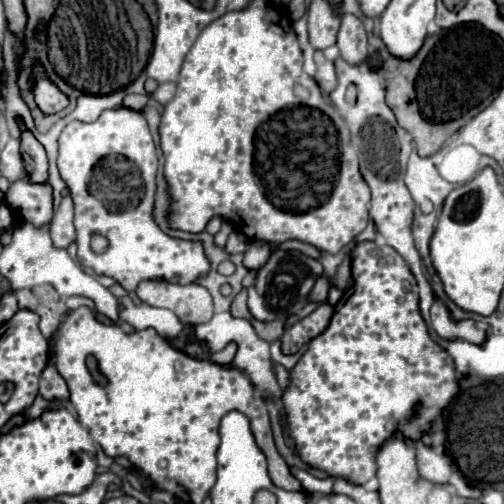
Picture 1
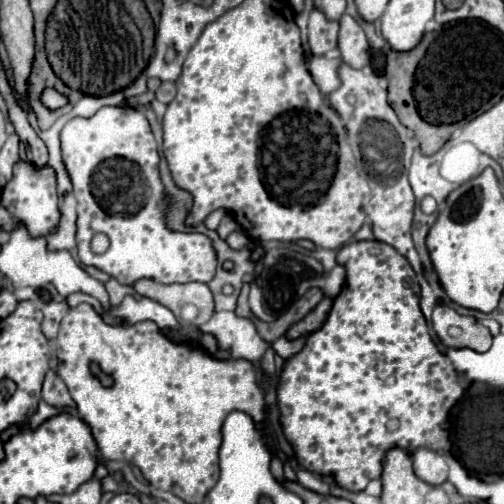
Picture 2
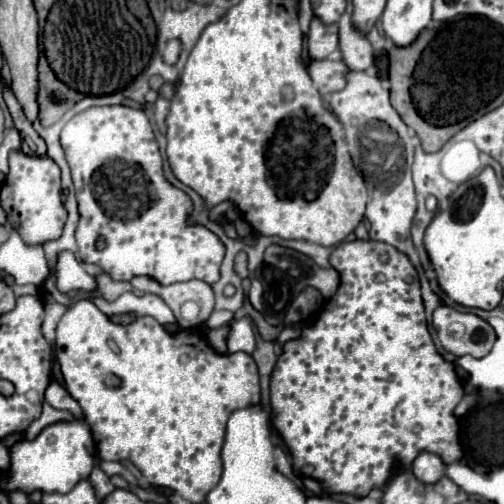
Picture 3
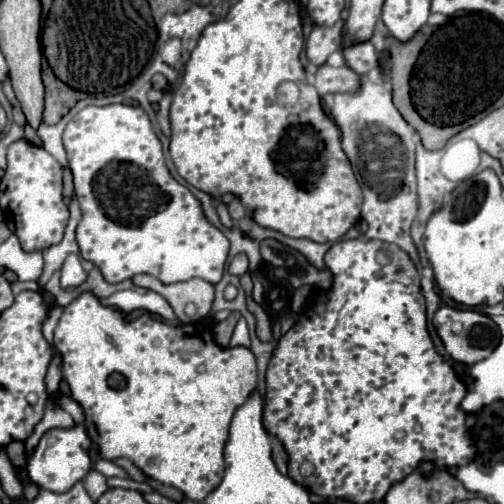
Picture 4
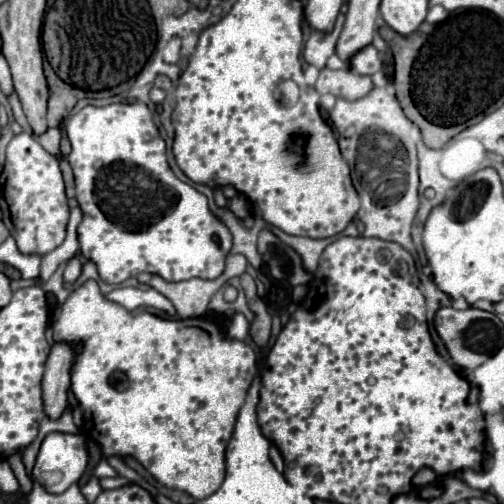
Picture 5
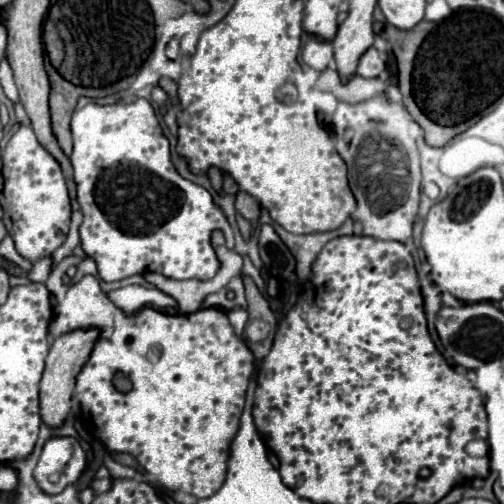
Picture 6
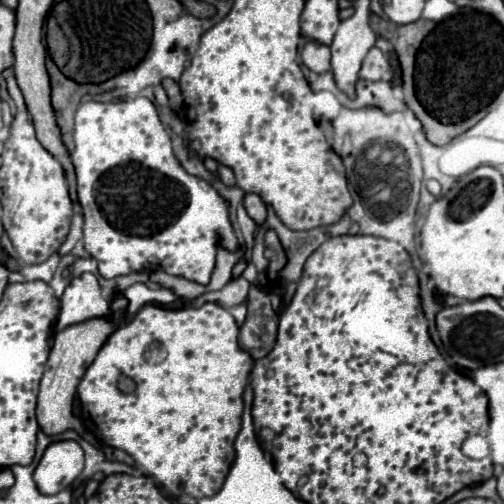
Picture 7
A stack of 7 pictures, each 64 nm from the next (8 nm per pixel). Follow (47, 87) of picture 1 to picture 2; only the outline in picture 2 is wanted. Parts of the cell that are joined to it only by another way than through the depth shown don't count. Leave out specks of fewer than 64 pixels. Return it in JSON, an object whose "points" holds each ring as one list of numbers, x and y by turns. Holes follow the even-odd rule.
{"points":[[46,88,46,90,44,90,42,100,44,100,44,106,48,106,48,108,52,108,52,110,62,108,62,106,68,104,68,100,66,100,60,92,56,92,56,90,52,90,52,88]]}

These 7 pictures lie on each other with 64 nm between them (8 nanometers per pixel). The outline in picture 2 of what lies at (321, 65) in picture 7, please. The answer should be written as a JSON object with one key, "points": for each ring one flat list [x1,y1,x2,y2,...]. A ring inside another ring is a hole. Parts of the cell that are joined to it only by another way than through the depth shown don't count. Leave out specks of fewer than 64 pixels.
{"points":[[314,8,308,22,310,52,316,56,324,56,328,50,336,48,336,38,338,38,338,22,326,20,326,16]]}

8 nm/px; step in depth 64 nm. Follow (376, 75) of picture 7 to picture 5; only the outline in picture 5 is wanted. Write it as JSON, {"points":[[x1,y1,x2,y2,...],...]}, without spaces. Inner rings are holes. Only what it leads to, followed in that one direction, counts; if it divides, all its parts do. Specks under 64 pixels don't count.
{"points":[[374,46,362,48,358,54,354,54,350,58,350,70,354,70,356,74,362,74,362,76,372,76,372,74,380,72,382,60,378,56,378,50]]}

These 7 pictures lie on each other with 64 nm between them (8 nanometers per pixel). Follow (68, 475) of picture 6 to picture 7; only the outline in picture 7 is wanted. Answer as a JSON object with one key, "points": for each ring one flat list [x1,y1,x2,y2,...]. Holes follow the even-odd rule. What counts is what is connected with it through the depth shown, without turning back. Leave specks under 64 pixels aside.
{"points":[[74,440,54,442,46,448,34,470,34,482,42,494,56,494,68,488,84,468,84,452]]}

